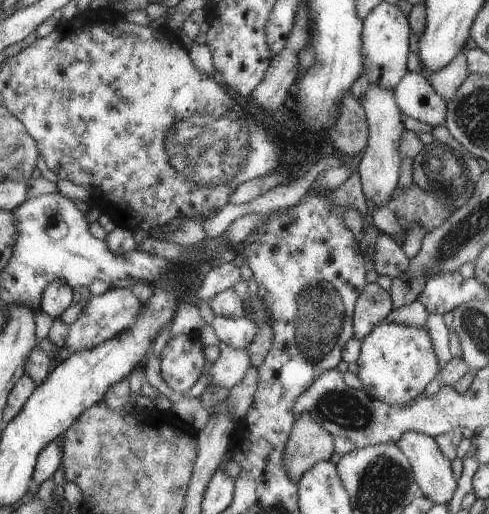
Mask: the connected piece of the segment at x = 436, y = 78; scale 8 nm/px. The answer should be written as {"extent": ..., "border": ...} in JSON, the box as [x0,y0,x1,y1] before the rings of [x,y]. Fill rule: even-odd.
{"extent":[428,51,468,100],"border":[[[460,51],[446,67],[429,74],[428,81],[445,100],[449,100],[468,74],[466,54],[464,51]]]}

